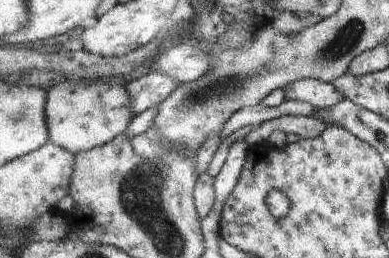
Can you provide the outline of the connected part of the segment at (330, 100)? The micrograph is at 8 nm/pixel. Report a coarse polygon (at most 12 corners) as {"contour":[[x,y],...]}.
{"contour":[[296,81],[284,90],[287,101],[319,110],[346,98],[335,84]]}

